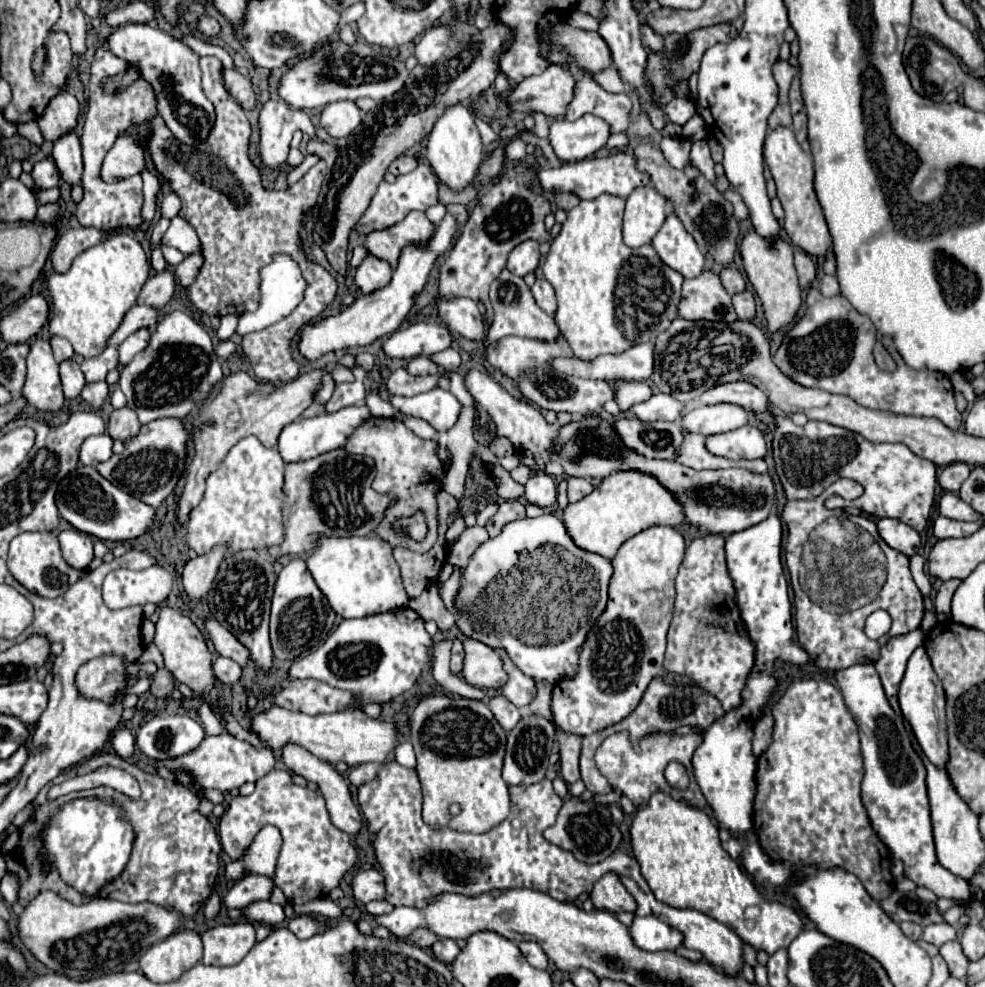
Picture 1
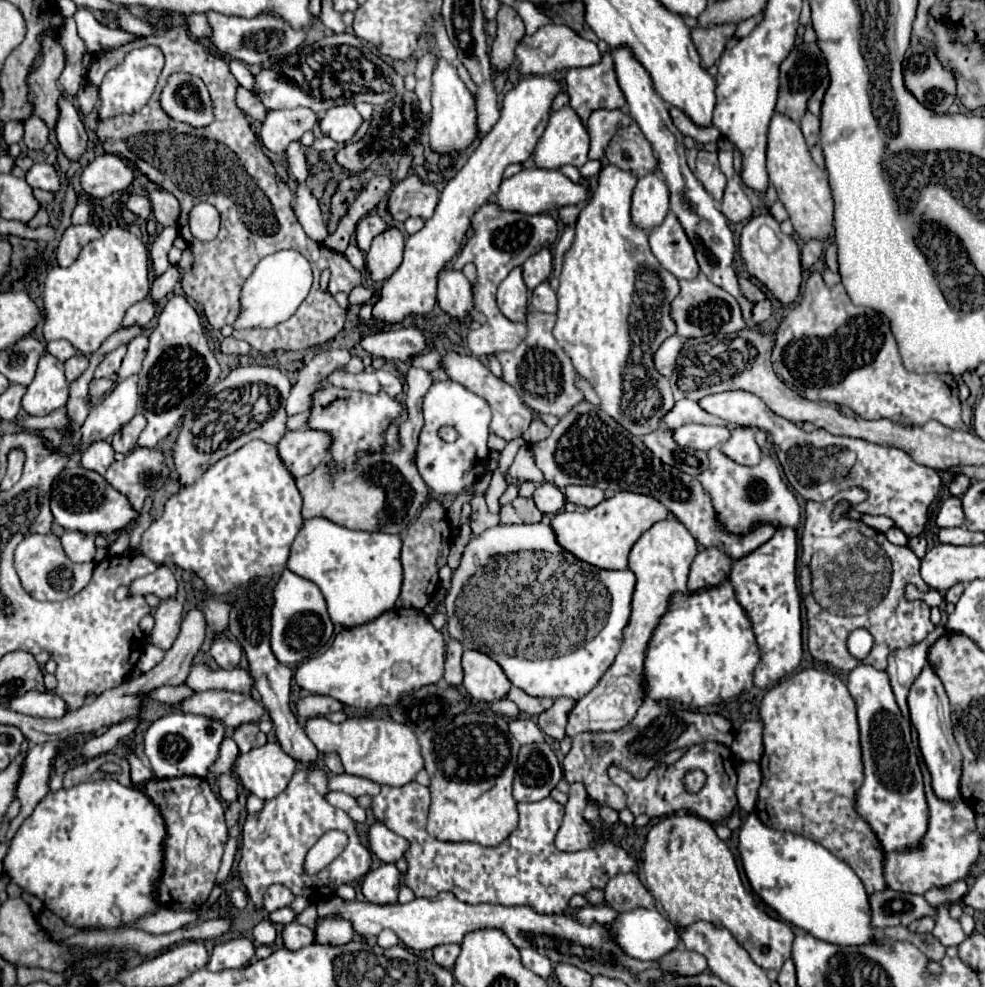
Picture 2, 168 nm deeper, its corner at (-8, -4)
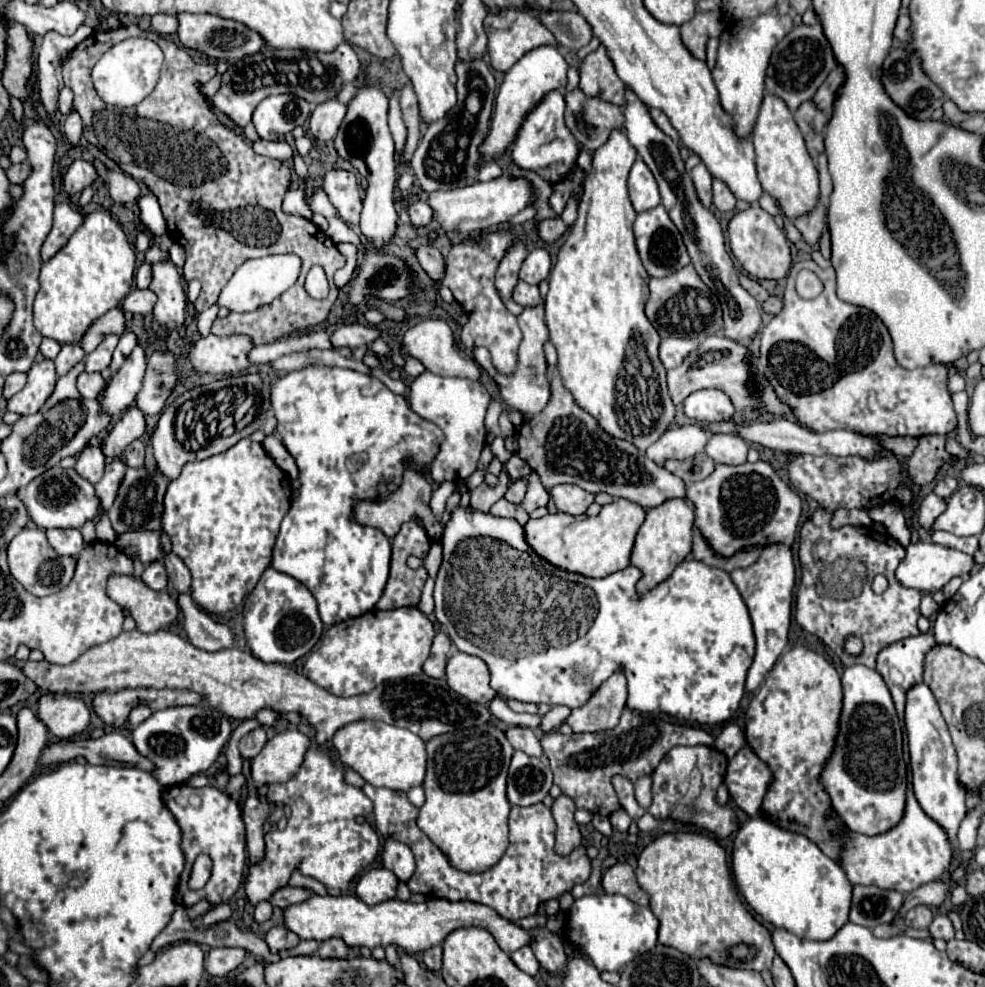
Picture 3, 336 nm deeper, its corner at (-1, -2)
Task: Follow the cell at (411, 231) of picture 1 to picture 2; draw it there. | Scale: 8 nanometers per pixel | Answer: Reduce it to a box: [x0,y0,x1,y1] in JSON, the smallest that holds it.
[356,212,388,252]

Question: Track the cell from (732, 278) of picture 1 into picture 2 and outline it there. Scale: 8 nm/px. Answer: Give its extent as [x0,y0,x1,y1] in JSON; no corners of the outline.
[740,278,766,302]

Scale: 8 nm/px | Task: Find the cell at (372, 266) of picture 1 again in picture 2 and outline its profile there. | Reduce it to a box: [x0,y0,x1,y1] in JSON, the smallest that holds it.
[366,224,404,280]

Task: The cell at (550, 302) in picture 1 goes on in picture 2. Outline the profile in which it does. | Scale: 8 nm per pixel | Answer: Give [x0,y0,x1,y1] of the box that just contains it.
[530,282,556,314]

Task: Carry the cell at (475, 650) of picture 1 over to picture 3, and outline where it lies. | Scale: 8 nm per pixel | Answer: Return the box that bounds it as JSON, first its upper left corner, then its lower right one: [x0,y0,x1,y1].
[447,652,497,704]

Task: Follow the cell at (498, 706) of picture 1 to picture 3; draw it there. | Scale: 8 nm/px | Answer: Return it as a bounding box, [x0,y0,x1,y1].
[505,726,541,756]

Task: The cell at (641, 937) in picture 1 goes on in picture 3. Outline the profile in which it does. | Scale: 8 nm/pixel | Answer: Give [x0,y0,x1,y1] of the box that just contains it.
[565,894,659,970]

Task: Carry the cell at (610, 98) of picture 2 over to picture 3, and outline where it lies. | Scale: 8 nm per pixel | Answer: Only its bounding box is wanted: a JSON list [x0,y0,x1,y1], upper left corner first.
[579,46,625,106]

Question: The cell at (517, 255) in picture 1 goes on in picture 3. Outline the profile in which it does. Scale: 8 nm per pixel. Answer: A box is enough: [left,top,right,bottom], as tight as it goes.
[519,248,551,284]

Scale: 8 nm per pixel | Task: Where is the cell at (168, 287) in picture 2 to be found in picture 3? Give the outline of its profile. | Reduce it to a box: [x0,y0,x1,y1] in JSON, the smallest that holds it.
[123,290,157,314]

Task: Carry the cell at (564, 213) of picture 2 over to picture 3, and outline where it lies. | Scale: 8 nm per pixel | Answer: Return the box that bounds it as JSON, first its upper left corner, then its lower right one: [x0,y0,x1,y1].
[539,216,567,242]

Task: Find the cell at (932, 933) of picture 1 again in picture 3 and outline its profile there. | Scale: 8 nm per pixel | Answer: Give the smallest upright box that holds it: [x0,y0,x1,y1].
[929,914,955,940]

